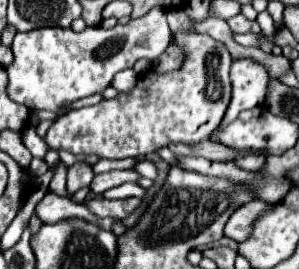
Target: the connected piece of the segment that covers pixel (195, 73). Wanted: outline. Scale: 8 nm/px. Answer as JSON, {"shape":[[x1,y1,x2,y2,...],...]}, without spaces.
{"shape":[[177,31,171,39,185,53,179,69,157,73,151,67,141,75,141,89,137,81,127,93,61,115,45,137,47,145,69,153,97,155,99,159,127,159,153,153,169,143,199,143,208,139,211,131,219,127,231,101,231,55,223,43,195,31]]}

